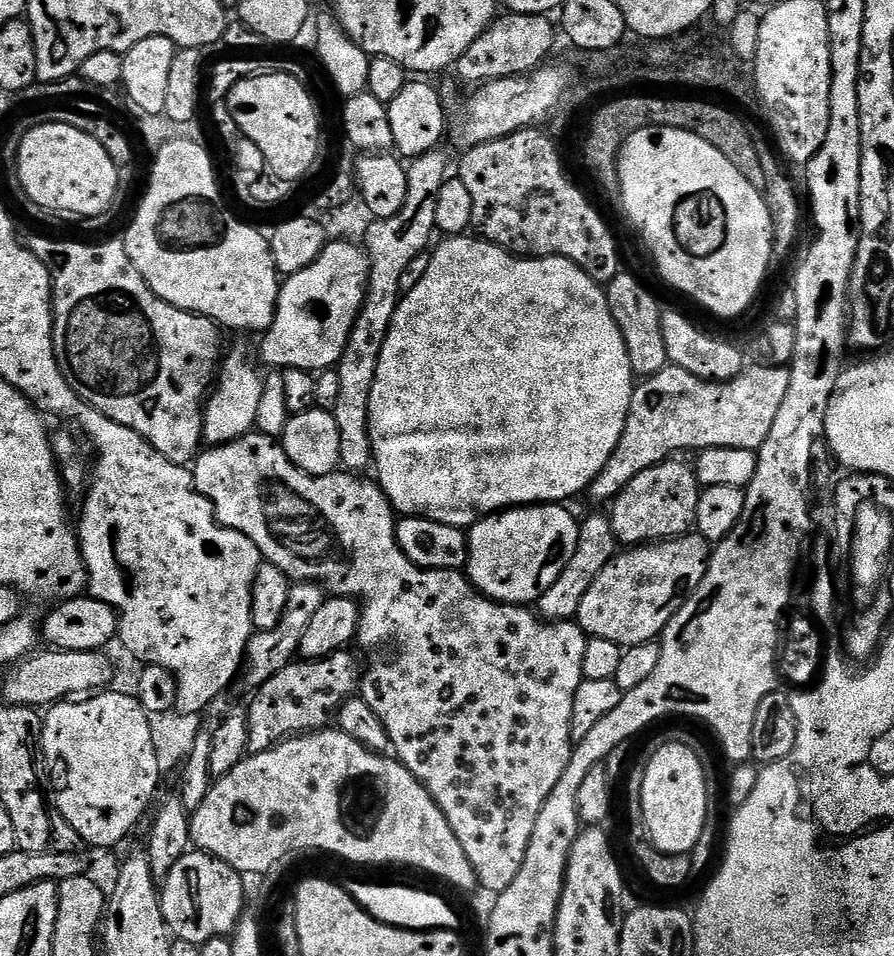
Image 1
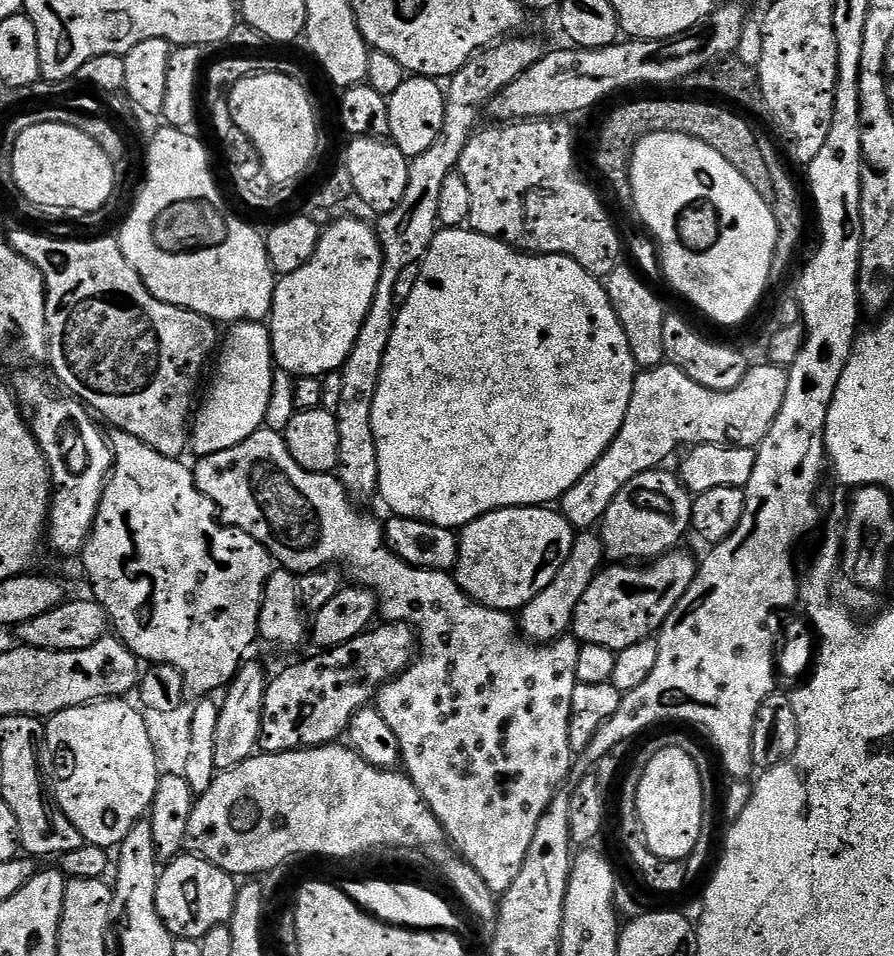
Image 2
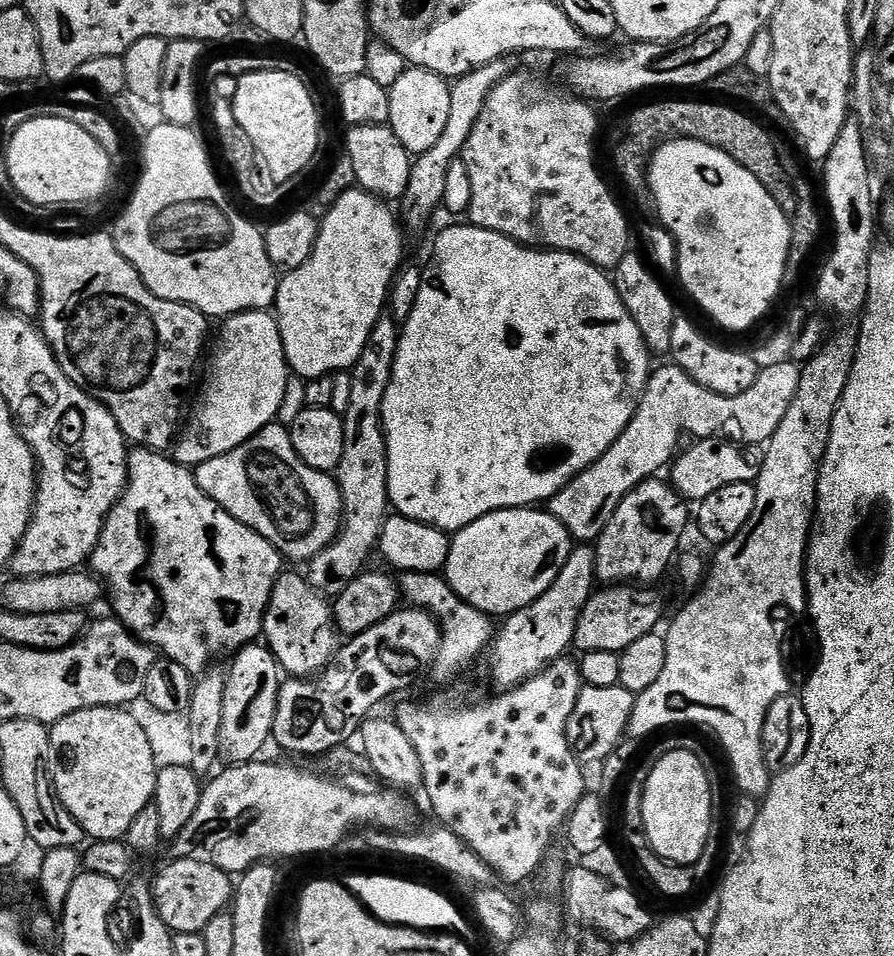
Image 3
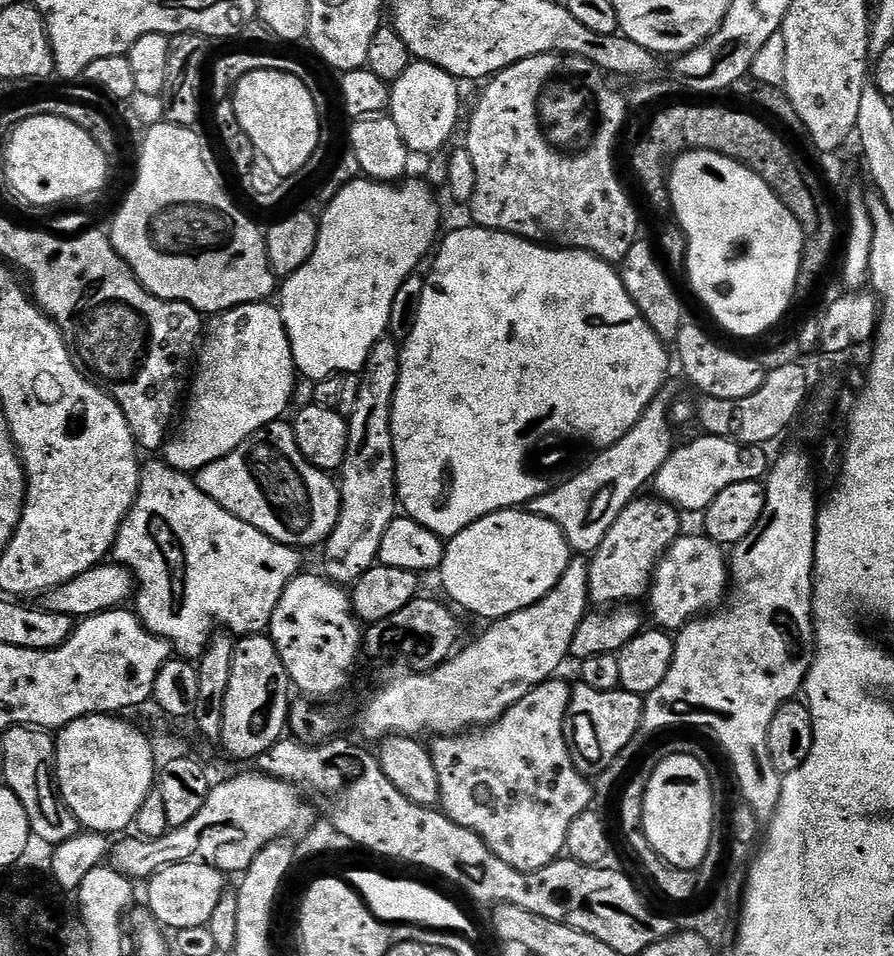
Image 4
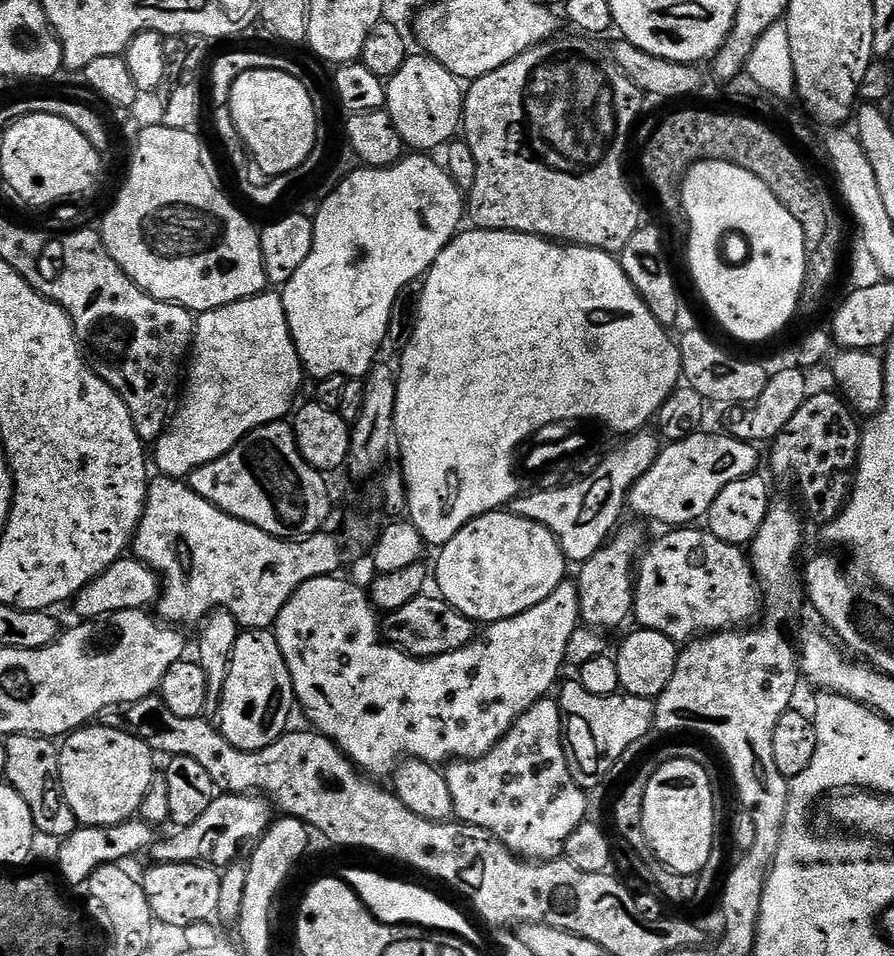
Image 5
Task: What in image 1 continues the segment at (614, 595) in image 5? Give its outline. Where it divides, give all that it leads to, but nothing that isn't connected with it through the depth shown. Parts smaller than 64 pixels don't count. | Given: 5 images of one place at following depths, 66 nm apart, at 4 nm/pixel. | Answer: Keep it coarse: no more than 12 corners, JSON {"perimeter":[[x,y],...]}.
{"perimeter":[[680,458],[642,470],[611,501],[617,541],[685,535],[701,491]]}

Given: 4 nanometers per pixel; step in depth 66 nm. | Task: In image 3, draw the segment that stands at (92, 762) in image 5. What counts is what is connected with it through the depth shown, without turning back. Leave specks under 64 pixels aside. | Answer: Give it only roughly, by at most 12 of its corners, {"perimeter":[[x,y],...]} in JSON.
{"perimeter":[[124,708],[51,725],[50,779],[93,841],[127,837],[156,794]]}

